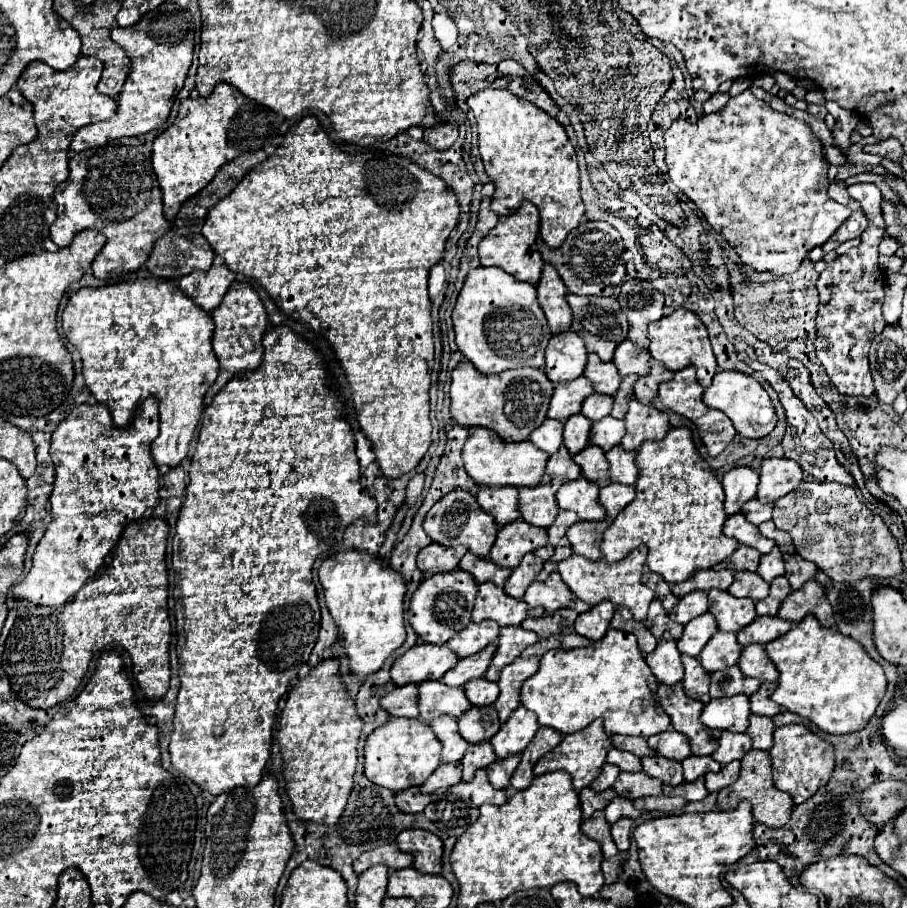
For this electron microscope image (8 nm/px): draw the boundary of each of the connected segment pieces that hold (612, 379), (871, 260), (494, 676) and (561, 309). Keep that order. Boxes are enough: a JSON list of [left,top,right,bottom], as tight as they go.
[[584,354,620,396],[814,183,884,394],[486,626,538,682],[538,264,572,334]]

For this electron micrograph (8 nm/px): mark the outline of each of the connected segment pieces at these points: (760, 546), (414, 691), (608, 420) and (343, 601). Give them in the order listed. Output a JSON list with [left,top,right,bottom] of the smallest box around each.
[[724,512,774,554],[380,684,418,718],[590,416,624,452],[318,552,406,680]]

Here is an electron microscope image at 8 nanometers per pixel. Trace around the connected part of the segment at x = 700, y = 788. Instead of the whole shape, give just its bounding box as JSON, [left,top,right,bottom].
[678,778,708,800]

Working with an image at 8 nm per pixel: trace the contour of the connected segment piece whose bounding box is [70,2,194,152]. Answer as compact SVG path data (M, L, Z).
M164 2L156 10L142 16L142 20L130 28L114 28L112 40L124 48L132 66L128 80L118 96L118 110L110 120L96 122L84 126L76 132L70 150L84 152L88 148L104 146L108 140L126 138L126 136L140 136L150 130L160 128L170 114L172 100L176 92L180 92L188 68L192 64L194 52L194 28L190 24L190 12L180 10L172 2Z

